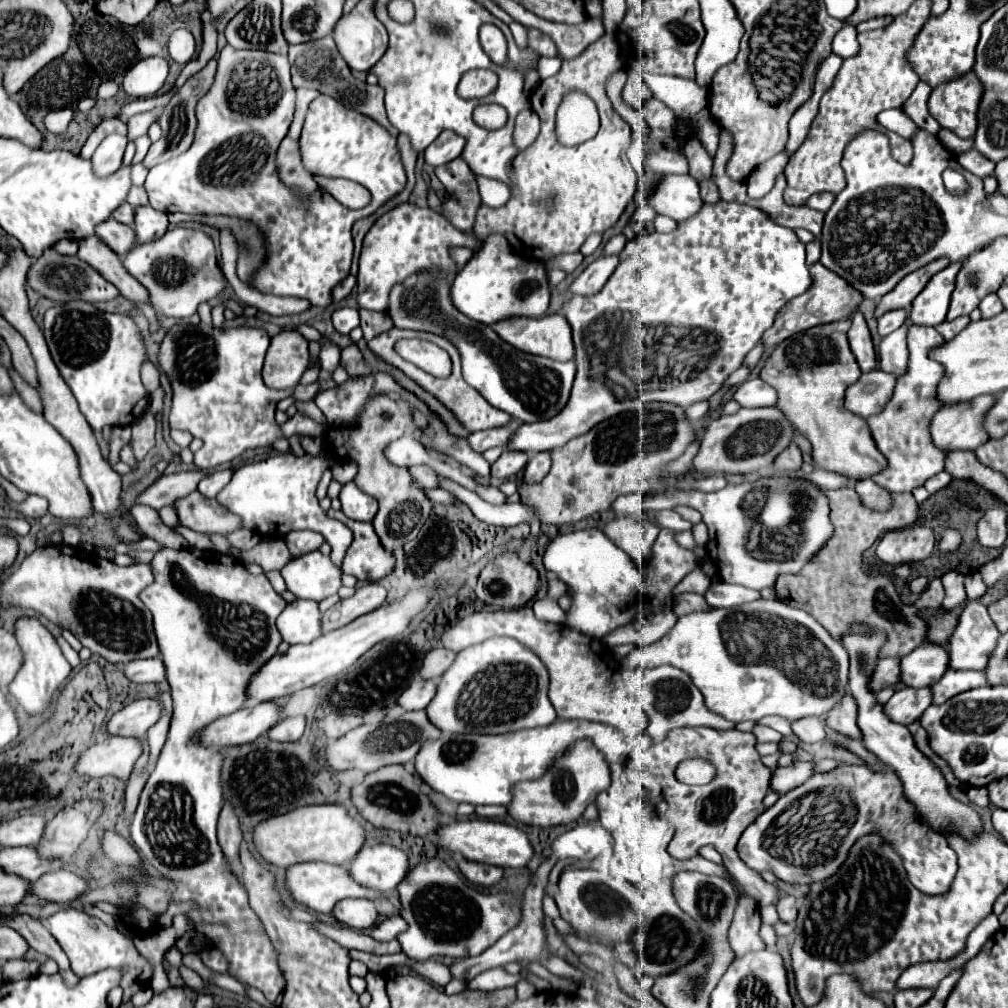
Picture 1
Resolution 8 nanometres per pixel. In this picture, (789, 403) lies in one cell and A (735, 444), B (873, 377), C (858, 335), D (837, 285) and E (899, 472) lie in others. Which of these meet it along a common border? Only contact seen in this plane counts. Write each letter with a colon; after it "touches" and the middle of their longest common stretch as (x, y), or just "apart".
A: touches (786, 417)
B: touches (844, 398)
C: touches (850, 348)
D: touches (808, 329)
E: touches (876, 447)

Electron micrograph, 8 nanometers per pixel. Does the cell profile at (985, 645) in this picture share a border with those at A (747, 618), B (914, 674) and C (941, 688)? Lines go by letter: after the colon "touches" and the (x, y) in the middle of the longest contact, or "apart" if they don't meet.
A: apart
B: touches (948, 657)
C: touches (965, 669)

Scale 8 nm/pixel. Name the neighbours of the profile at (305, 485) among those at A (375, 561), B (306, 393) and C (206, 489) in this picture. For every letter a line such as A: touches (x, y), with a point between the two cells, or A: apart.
A: touches (348, 527)
B: apart
C: touches (226, 485)

